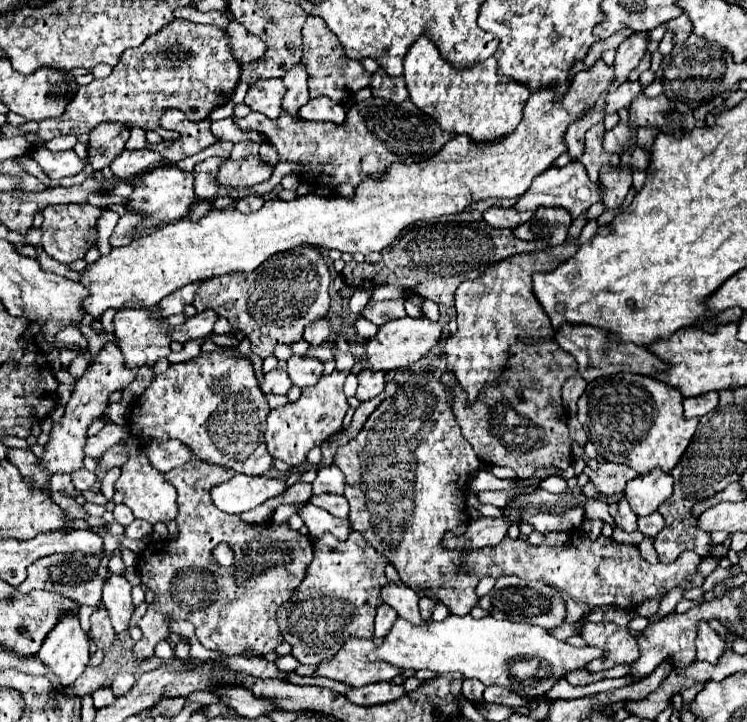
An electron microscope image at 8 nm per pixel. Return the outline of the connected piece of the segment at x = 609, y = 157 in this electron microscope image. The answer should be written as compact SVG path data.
M597 123L593 125L589 131L587 131L587 141L585 141L585 153L579 157L579 161L587 167L587 173L591 175L593 181L597 181L597 175L599 175L599 169L607 163L611 165L619 165L619 155L617 153L607 153L603 149L603 133L605 133L605 127L603 123Z

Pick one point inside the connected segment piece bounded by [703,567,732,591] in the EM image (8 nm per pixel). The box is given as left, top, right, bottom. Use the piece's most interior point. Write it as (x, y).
(720, 574)

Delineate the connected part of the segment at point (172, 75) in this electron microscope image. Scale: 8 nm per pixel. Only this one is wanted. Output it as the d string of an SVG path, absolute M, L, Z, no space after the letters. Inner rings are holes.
M175 21L167 25L167 29L161 29L155 33L155 37L149 37L143 41L143 45L135 49L127 49L121 57L121 61L113 67L113 73L105 79L93 79L89 85L79 87L73 101L67 105L63 117L59 119L47 119L39 123L25 123L17 129L17 133L33 131L45 141L59 137L59 135L81 135L91 133L99 123L123 123L123 125L137 125L145 131L157 131L165 141L175 141L181 135L177 131L167 131L159 125L159 119L163 111L167 109L179 109L187 115L189 121L203 121L209 117L209 113L221 105L225 105L231 99L231 93L239 81L241 67L231 55L231 47L227 41L227 33L223 29L215 29L215 25L195 25L191 21Z

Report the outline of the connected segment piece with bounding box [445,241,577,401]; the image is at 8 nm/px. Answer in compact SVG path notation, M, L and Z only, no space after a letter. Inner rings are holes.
M561 243L551 249L519 253L493 263L473 281L463 281L455 291L455 309L459 329L447 339L447 363L467 391L469 401L479 397L481 389L501 375L507 363L507 347L513 343L543 343L553 339L549 317L533 295L531 277L537 271L553 271L559 263L575 255L575 243Z

